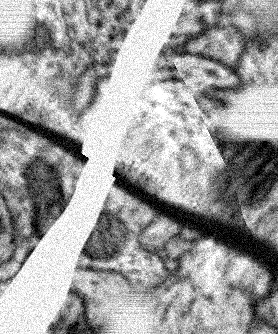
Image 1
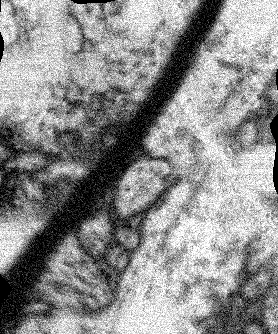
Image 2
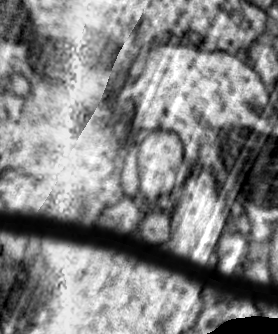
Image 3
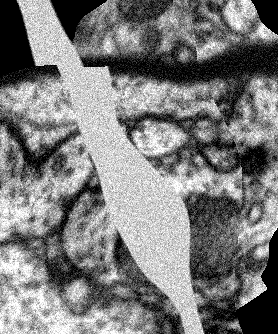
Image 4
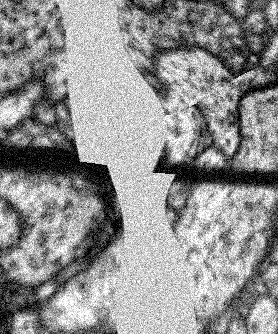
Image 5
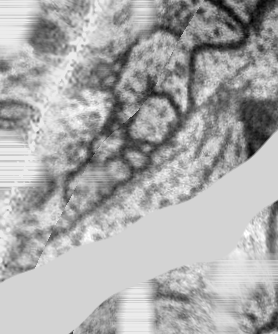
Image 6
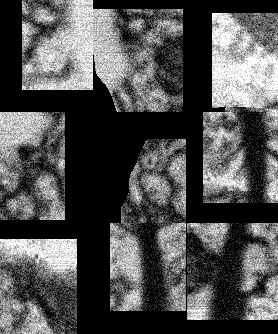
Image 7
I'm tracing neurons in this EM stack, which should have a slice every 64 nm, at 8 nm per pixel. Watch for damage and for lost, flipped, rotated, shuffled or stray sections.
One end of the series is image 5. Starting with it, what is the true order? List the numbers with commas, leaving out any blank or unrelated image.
5, 4, 2, 6, 7, 1, 3

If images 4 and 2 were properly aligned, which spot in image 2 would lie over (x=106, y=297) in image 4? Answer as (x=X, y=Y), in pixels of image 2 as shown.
(x=92, y=137)

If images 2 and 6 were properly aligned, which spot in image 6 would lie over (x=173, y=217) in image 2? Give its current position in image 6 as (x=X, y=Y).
(x=178, y=159)

